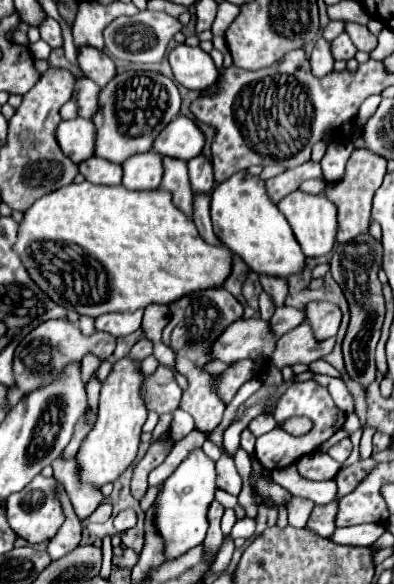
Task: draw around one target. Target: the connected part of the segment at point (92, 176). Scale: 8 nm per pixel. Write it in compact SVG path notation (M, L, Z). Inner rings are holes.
M88 158L80 164L80 174L92 182L92 184L104 184L104 186L116 186L122 182L122 166L114 162L106 162L104 158Z

